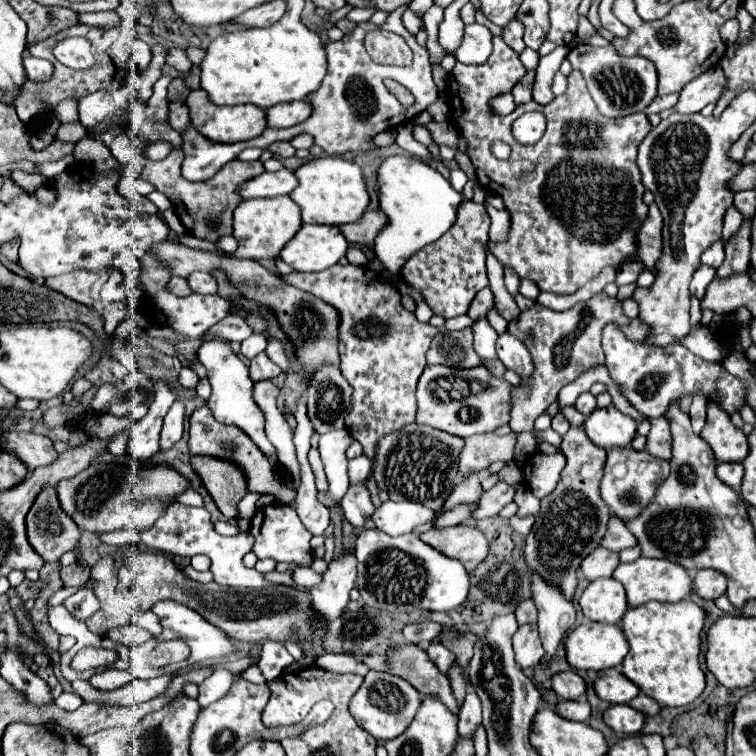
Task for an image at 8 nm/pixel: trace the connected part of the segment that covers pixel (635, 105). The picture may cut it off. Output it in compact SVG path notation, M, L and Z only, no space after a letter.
M576 44L568 60L574 70L580 70L588 90L598 106L598 112L608 118L620 118L628 116L634 112L644 112L646 106L656 98L656 84L658 84L658 74L652 62L640 56L618 56L612 46L606 48L592 48L586 44Z

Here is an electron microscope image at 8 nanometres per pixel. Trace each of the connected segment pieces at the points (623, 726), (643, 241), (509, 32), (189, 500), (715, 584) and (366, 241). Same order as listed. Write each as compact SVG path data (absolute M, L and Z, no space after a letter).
M616 704L604 712L604 722L616 732L638 734L644 726L644 714L630 708L628 704Z
M650 204L648 218L640 228L638 258L654 276L656 276L656 260L660 260L660 252L662 252L662 216L658 206Z
M514 18L514 20L504 28L502 38L504 38L504 42L506 42L512 50L522 52L522 50L526 48L526 44L524 44L524 40L522 40L522 34L524 34L524 26L522 26L522 22L520 22L518 18Z
M186 488L182 494L174 496L174 502L182 502L188 506L202 506L202 496L198 492L194 492L192 488Z
M712 568L698 570L698 574L694 578L694 590L706 600L716 600L718 596L726 594L726 588L728 588L726 576Z
M368 210L358 222L344 224L344 226L340 226L340 230L342 230L342 234L346 236L348 242L358 244L358 246L370 246L370 248L374 248L374 238L388 224L386 218L388 216L384 212L380 212L380 210L378 212Z

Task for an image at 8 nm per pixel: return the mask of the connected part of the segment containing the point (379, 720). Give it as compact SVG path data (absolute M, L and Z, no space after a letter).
M370 670L364 678L364 684L350 700L350 714L354 716L358 726L370 732L370 736L374 736L376 740L390 740L400 736L408 728L420 702L422 694L416 692L416 688L412 688L412 684L408 684L406 680L386 672Z

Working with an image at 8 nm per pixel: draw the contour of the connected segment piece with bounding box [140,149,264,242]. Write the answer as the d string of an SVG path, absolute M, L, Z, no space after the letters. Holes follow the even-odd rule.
M173 149L164 160L144 158L140 178L148 180L158 192L162 192L172 202L174 212L178 214L180 222L184 224L184 228L192 236L204 238L204 240L210 240L210 242L218 242L222 236L232 234L232 212L242 202L242 198L236 192L238 186L244 184L246 180L262 174L264 166L262 166L260 160L256 160L256 162L232 160L226 166L222 166L222 170L218 170L210 180L206 180L206 182L188 182L180 174L180 166L182 166L184 158L183 151L178 149ZM210 220L214 222L214 228L208 226Z

